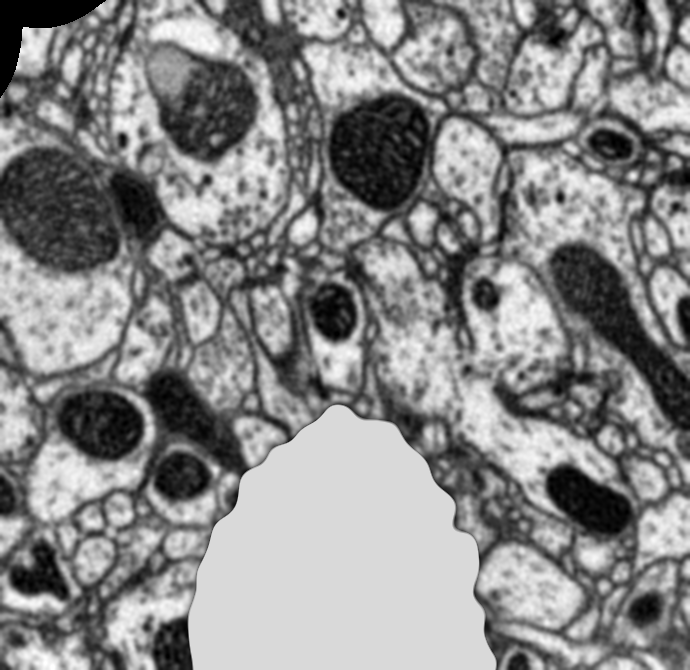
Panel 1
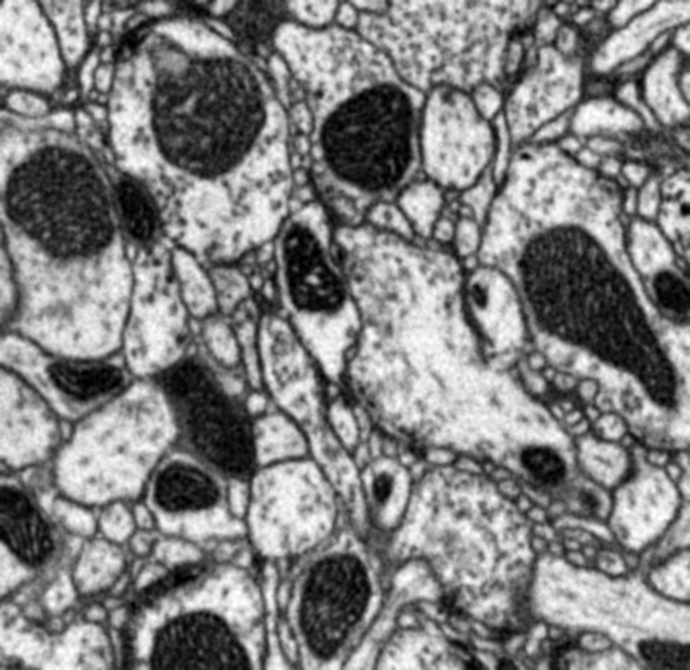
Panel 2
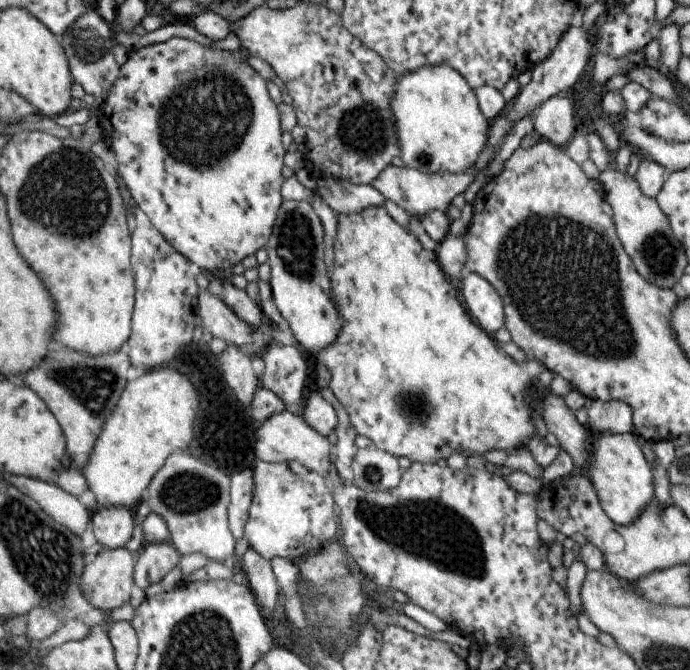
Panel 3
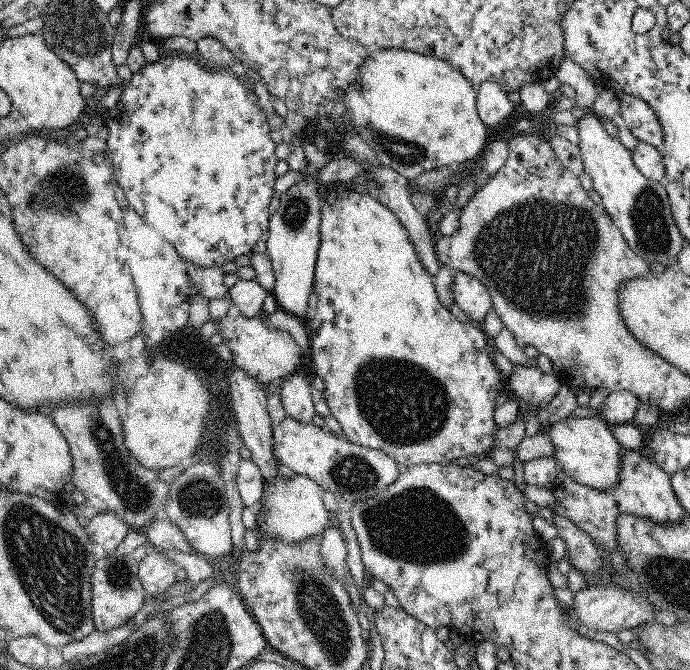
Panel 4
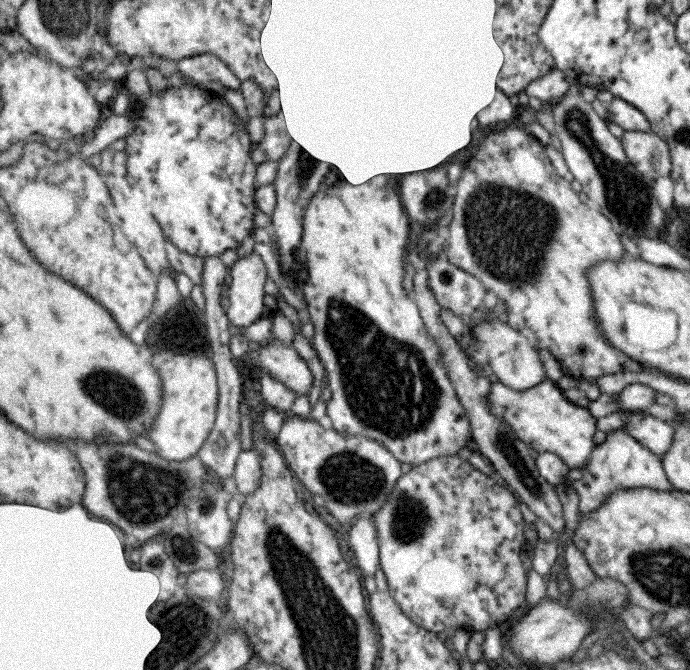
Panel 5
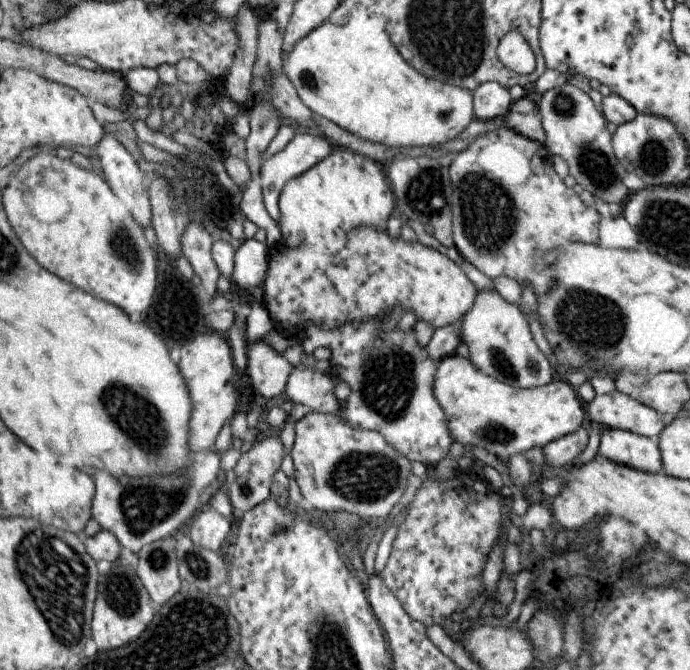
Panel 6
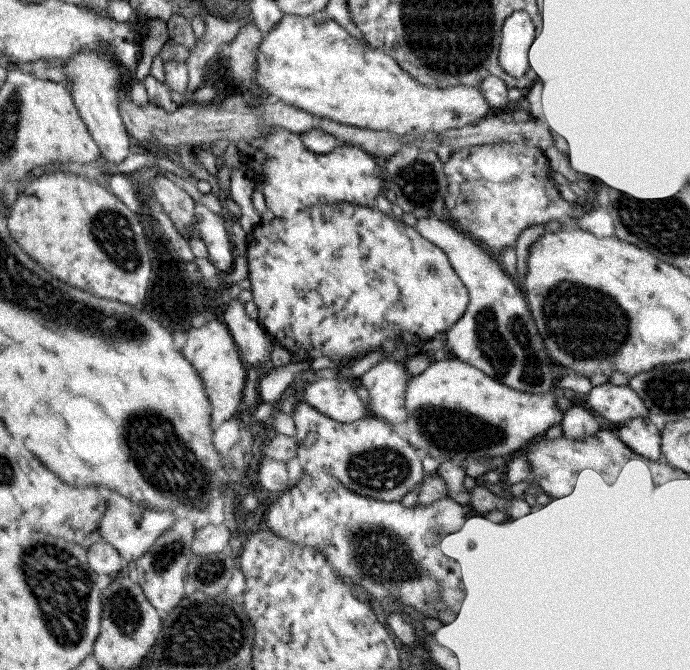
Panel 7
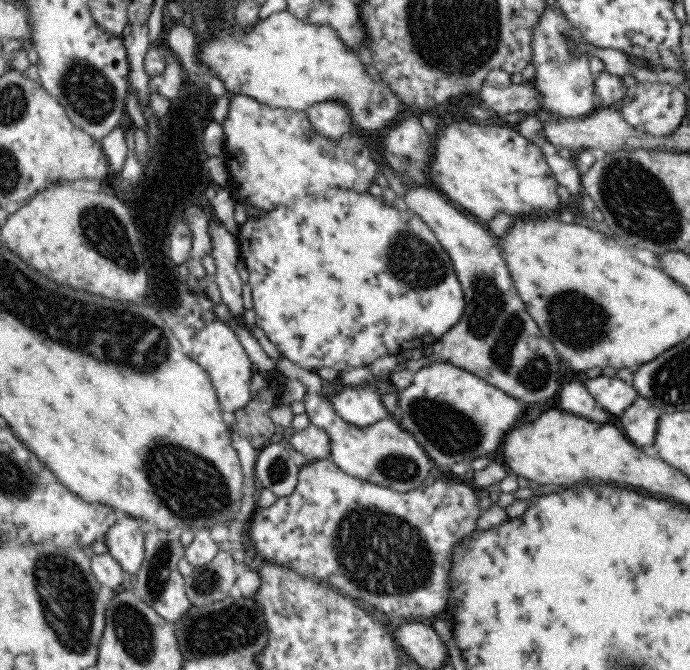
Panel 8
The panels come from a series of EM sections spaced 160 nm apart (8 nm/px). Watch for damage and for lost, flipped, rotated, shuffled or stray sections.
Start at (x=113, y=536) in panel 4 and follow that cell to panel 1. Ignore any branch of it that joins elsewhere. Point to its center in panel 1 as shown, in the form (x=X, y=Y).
(x=119, y=509)

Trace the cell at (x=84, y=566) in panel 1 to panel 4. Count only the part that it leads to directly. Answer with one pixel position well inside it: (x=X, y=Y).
(x=113, y=602)

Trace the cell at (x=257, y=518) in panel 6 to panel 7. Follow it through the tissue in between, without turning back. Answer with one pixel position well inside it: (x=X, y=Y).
(x=320, y=651)

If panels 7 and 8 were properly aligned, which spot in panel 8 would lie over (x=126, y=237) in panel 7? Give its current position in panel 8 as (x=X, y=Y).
(x=126, y=237)

